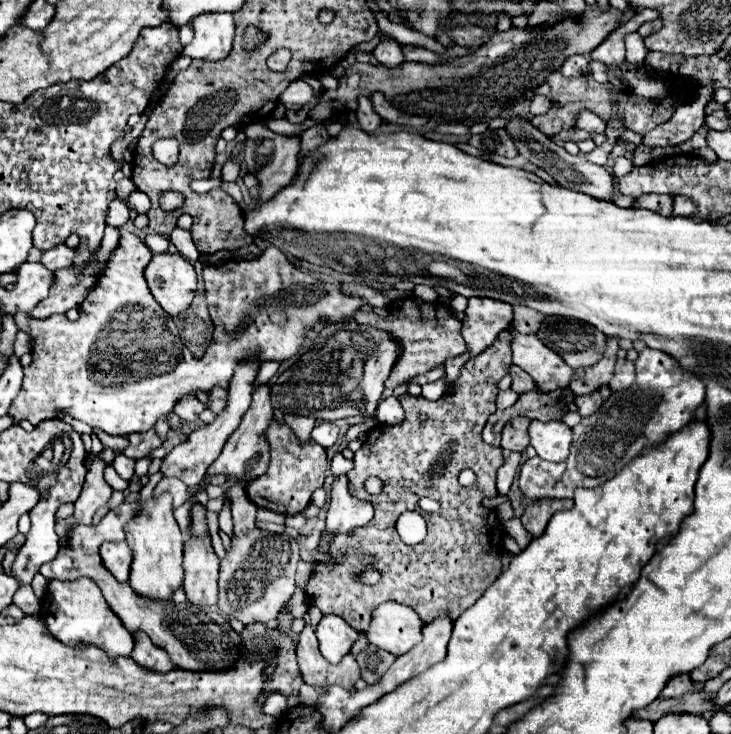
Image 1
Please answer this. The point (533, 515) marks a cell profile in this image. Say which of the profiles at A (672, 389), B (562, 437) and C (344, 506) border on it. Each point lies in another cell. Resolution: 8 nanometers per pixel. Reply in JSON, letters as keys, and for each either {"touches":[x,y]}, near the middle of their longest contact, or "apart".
{"A":{"touches":[553,498]},"B":"apart","C":"apart"}

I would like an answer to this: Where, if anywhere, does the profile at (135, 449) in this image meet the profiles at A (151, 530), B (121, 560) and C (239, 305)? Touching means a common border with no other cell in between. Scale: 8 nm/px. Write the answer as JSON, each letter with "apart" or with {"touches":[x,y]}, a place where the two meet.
{"A":"apart","B":"apart","C":{"touches":[140,431]}}

